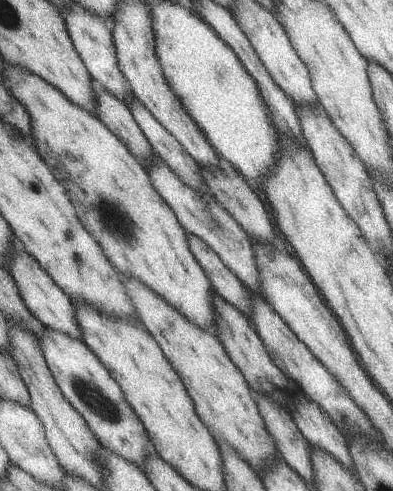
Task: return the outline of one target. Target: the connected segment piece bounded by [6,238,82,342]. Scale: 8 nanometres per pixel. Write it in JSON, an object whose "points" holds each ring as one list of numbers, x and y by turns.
{"points":[[15,238,15,247,10,250,8,258,6,258,6,266,8,266,8,272,11,274,26,308,30,310,46,328,50,330,56,330,56,332,62,332,66,336,72,336,74,340,80,340,82,342,82,332,80,332,80,326,78,326,78,320,76,320,76,308,68,298,67,294,64,294,63,290,60,290,56,286,56,282,42,270,42,266,32,258,28,256,24,249,21,248,20,242]]}

